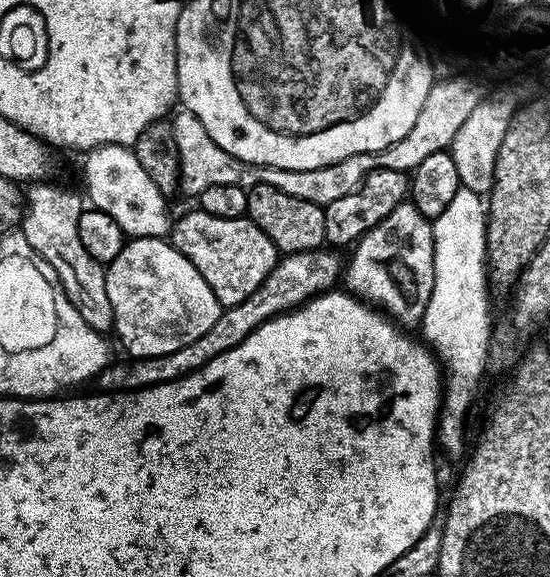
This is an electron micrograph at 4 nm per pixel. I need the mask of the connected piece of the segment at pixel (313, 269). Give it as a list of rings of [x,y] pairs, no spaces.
[[[330,249],[317,251],[302,251],[298,255],[287,255],[279,258],[277,265],[270,272],[266,282],[251,293],[243,303],[225,308],[219,314],[216,325],[208,329],[204,337],[184,345],[179,351],[170,355],[158,355],[154,359],[131,358],[130,363],[118,363],[107,366],[100,376],[100,382],[106,389],[141,389],[156,387],[160,383],[169,383],[183,375],[189,375],[206,364],[209,359],[222,355],[228,349],[249,337],[267,319],[289,312],[291,309],[311,300],[315,295],[321,295],[333,288],[339,282],[344,271],[344,263],[337,259]]]

